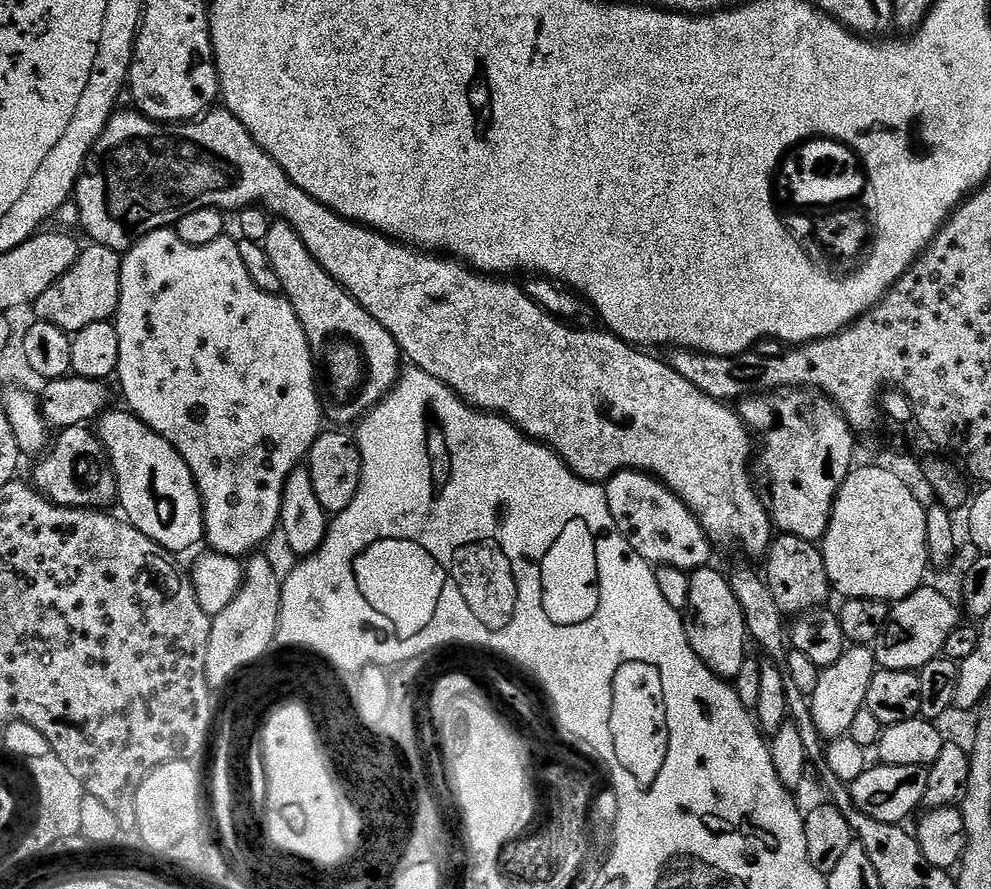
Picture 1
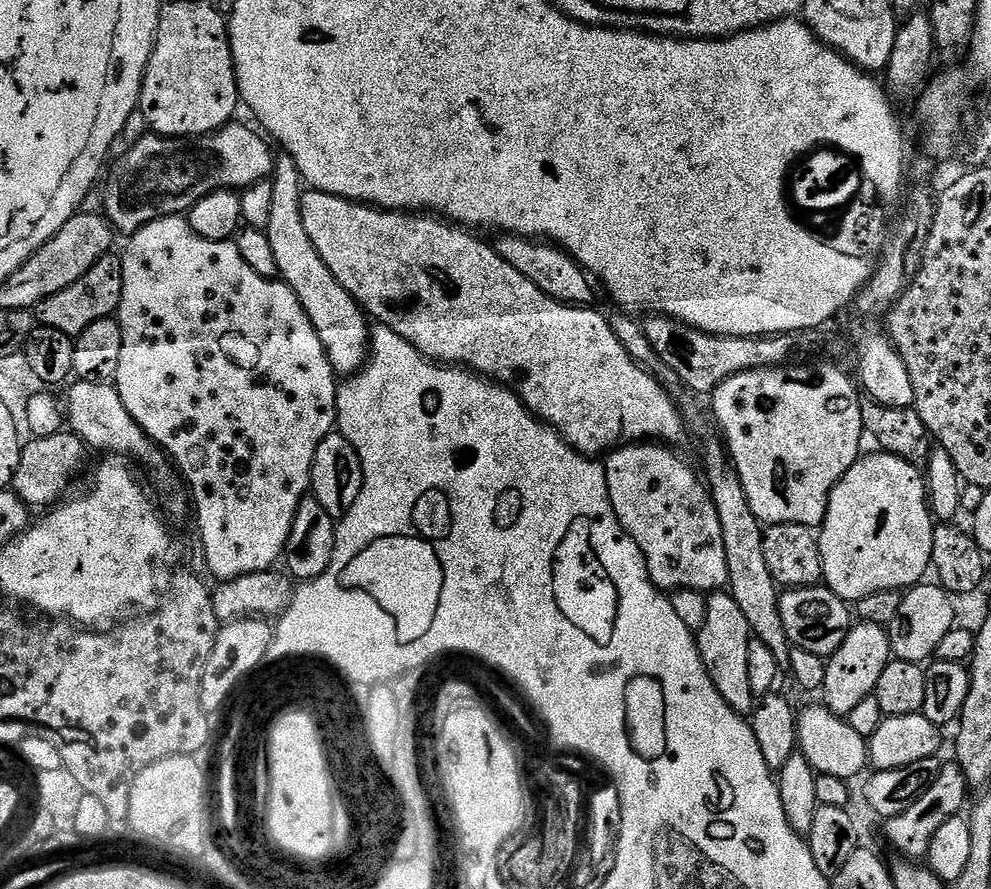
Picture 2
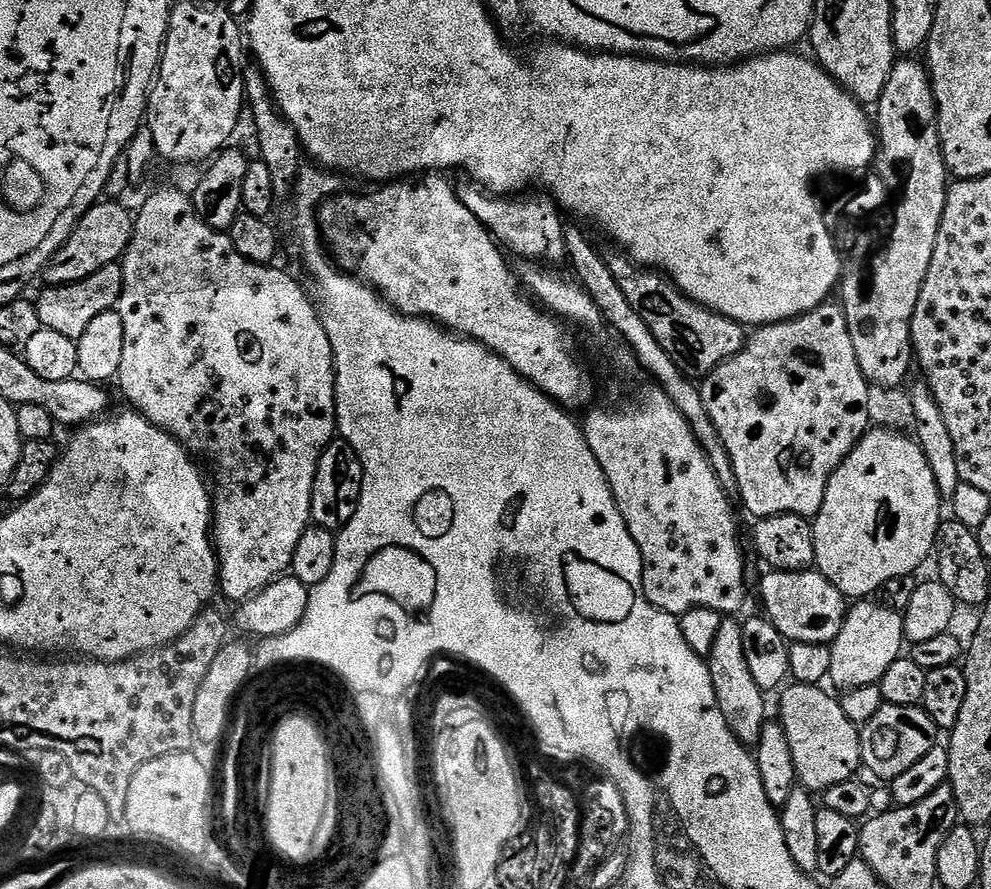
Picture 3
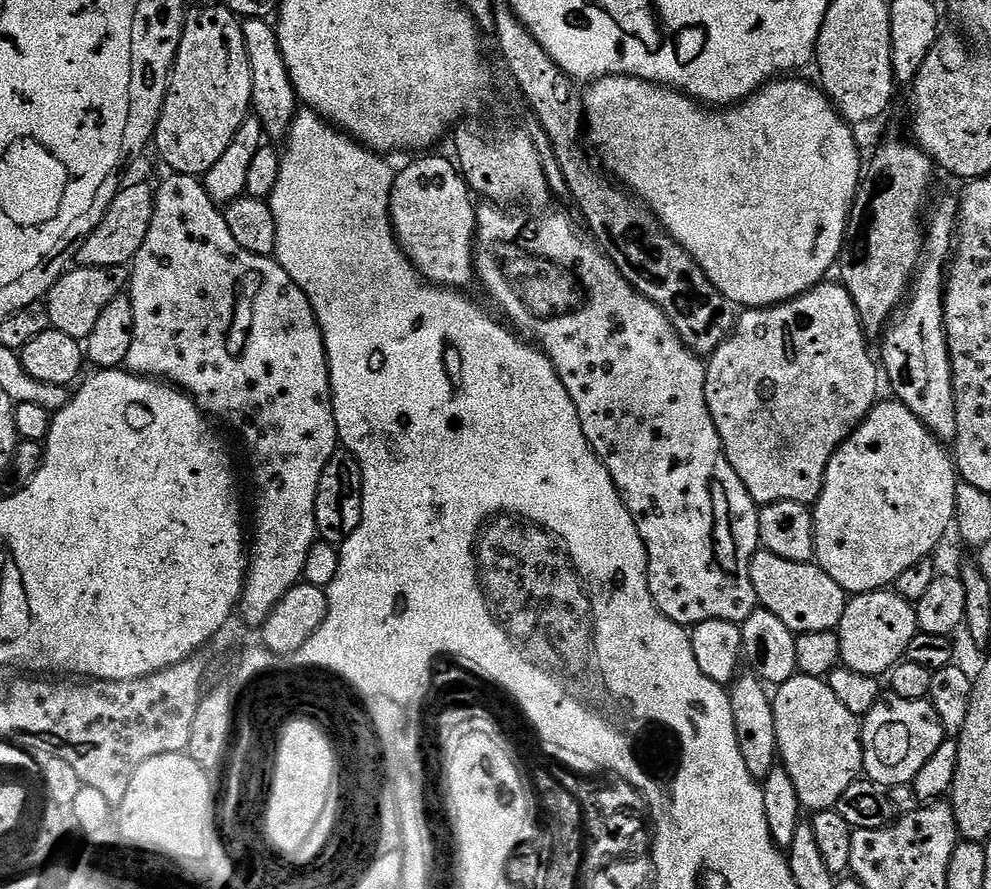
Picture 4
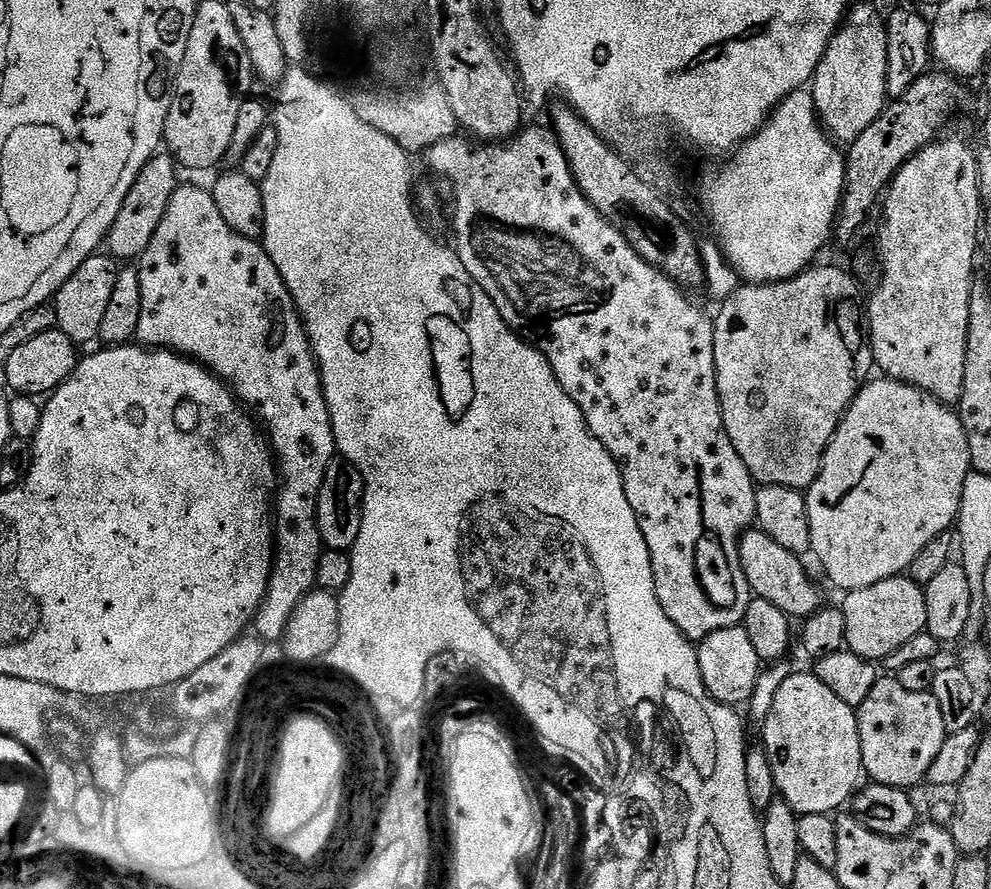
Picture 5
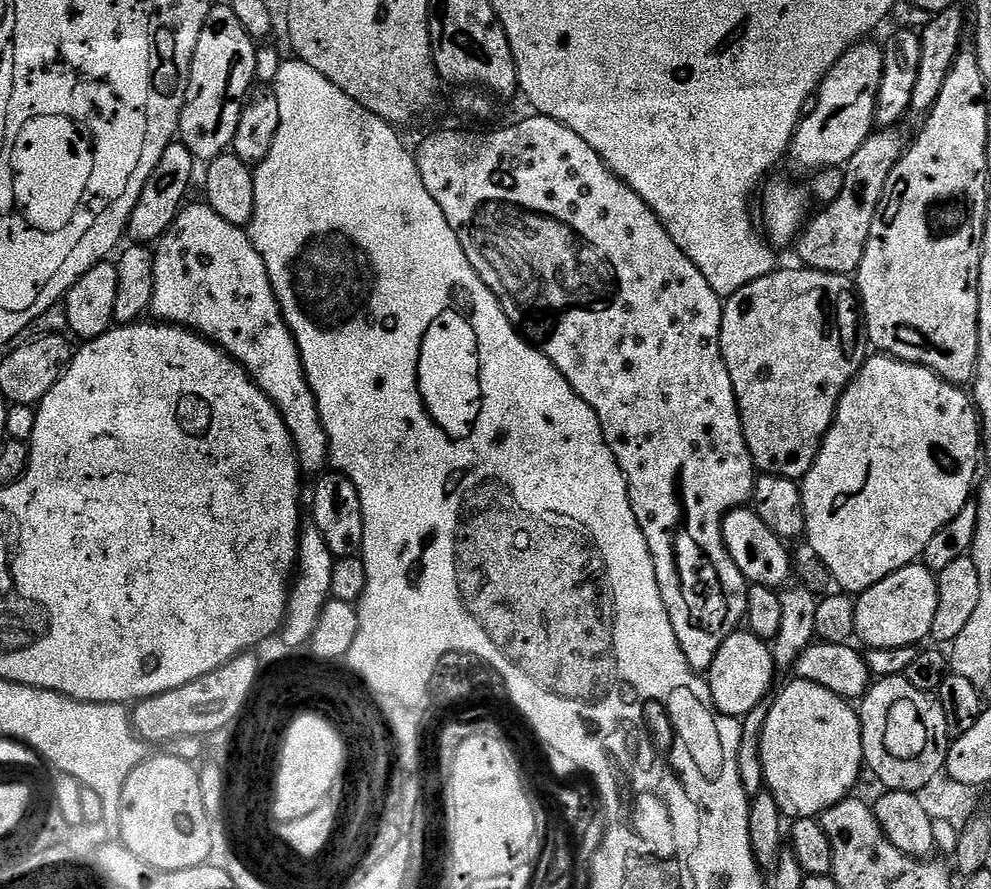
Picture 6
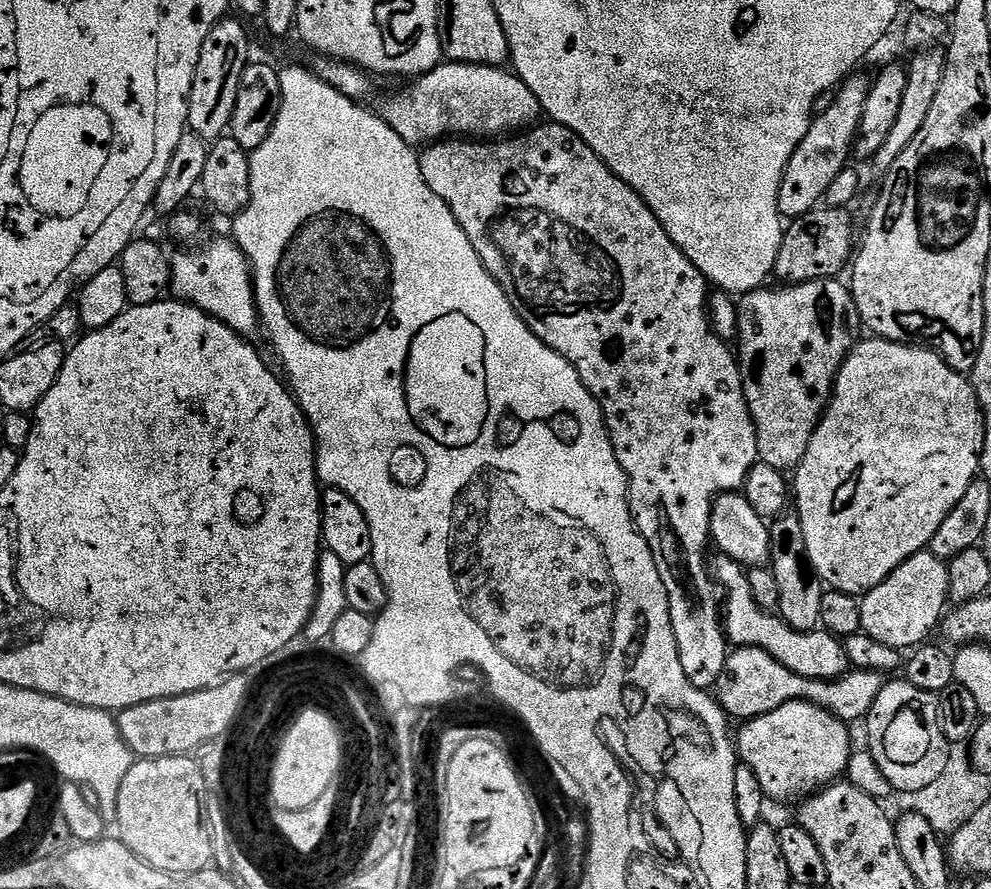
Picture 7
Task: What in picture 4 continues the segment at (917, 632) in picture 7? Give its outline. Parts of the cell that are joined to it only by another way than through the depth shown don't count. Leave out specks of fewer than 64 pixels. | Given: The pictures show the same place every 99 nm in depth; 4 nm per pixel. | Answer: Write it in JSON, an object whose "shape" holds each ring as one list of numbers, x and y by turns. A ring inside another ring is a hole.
{"shape":[[895,590,861,592,853,595,842,614,840,663,858,674,880,678,891,673,907,657,908,647,917,634,916,605,902,598]]}

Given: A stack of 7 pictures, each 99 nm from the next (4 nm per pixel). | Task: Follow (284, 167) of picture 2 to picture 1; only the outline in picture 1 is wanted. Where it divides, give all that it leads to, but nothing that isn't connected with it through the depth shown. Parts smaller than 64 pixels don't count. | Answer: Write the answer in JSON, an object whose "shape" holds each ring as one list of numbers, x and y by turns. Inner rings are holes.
{"shape":[[277,219,272,223,270,234,266,234,263,245,266,258,270,258,270,266,274,266,278,279,282,281,284,299,290,302,290,306,294,306,294,314,298,314,298,322,302,322,302,330,306,334,308,345,312,347,312,359,322,369,322,407,327,419,331,423,333,420,336,423,333,425,336,426,355,425,396,387,396,382,402,375,400,347,396,345,392,335,338,281,330,278,330,274,326,274,322,266,318,266,314,254,306,250,306,242,302,242,302,238,298,238,296,231,284,220]]}

